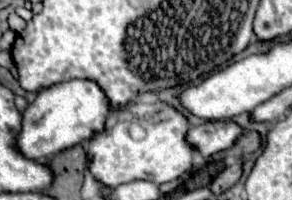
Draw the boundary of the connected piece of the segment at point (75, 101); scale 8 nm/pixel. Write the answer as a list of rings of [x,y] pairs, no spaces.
[[[70,79],[44,87],[36,99],[28,103],[18,135],[18,149],[30,159],[48,159],[74,145],[86,143],[104,131],[110,113],[110,99],[92,79]]]

